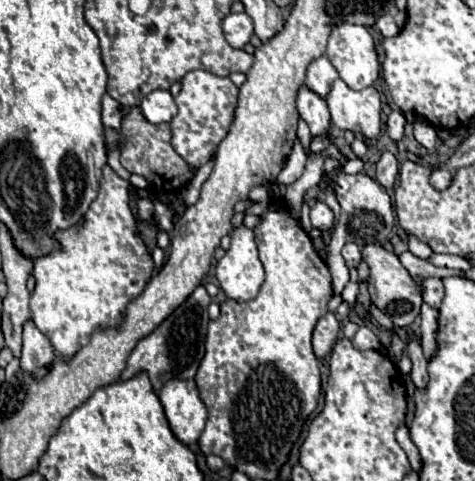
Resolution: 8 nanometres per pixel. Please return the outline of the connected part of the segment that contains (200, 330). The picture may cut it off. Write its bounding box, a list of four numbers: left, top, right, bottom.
[122,286,210,394]

